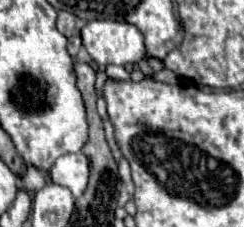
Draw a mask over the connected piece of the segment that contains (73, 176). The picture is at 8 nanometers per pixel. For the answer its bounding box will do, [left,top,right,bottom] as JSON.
[49,152,89,198]

